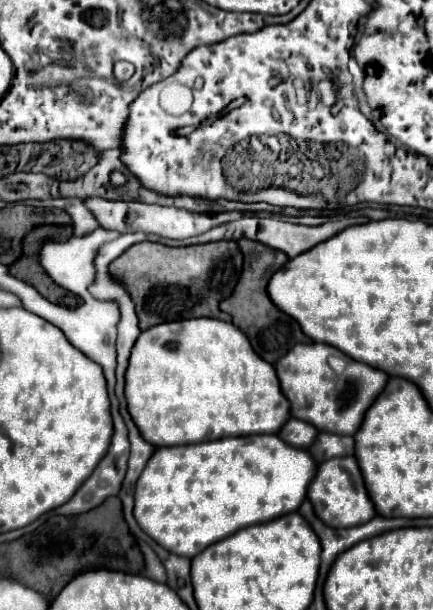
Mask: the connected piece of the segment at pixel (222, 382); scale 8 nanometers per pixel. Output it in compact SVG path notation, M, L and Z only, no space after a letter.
M210 317L160 323L142 331L126 371L126 401L142 437L156 447L278 433L290 419L276 369L258 357L234 323Z

